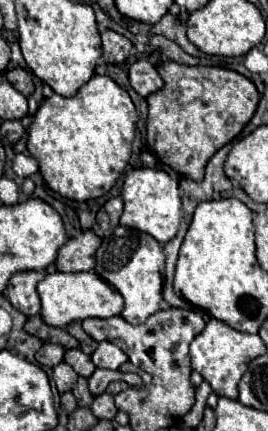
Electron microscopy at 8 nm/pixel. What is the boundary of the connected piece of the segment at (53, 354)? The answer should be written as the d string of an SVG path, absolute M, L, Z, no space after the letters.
M44 342L42 348L36 352L36 362L44 368L54 368L56 364L60 364L64 360L64 348L60 344L52 344L52 342Z

